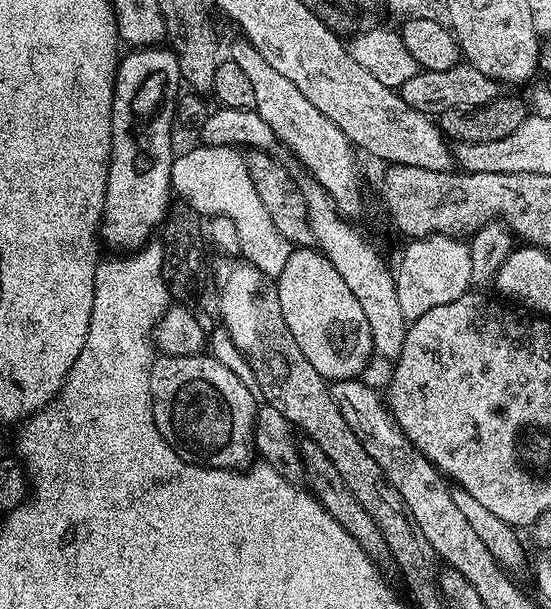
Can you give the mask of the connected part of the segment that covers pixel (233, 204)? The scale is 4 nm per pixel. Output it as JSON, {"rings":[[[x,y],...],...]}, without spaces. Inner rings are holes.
{"rings":[[[234,146],[211,147],[211,167],[183,167],[183,175],[179,175],[179,187],[174,191],[176,196],[187,191],[191,199],[195,199],[195,210],[200,216],[224,215],[237,225],[237,238],[241,240],[242,258],[248,259],[261,273],[278,277],[281,269],[285,269],[285,261],[289,261],[293,245],[277,233],[265,205],[261,205],[261,197],[257,197],[257,189],[253,189],[253,181],[249,177],[247,161],[242,150]]]}

